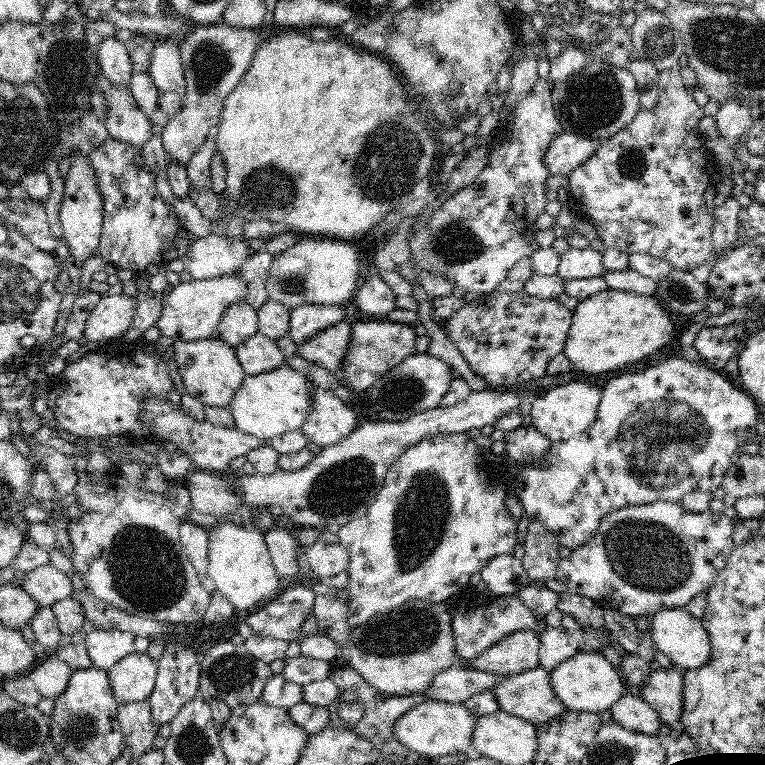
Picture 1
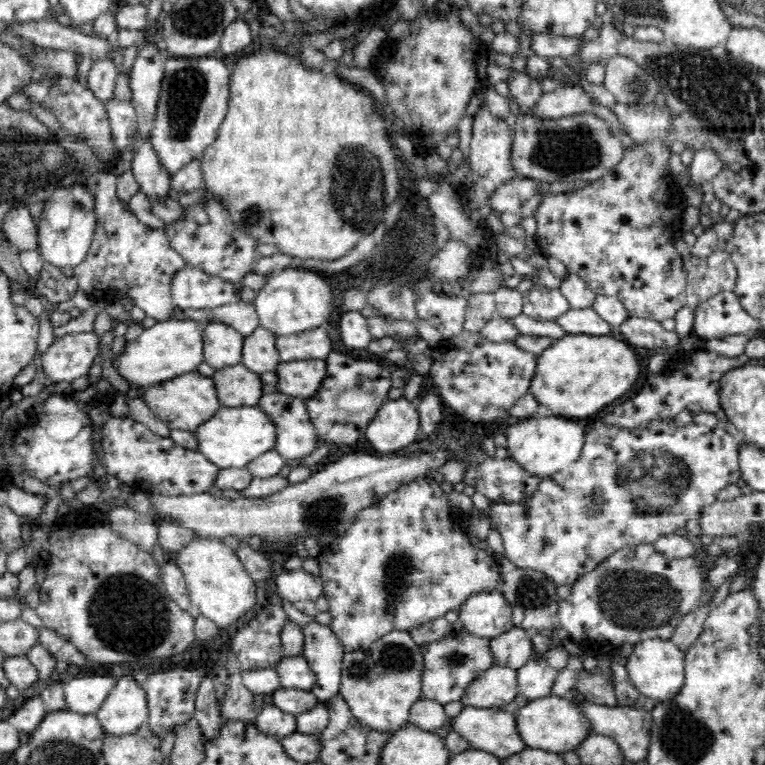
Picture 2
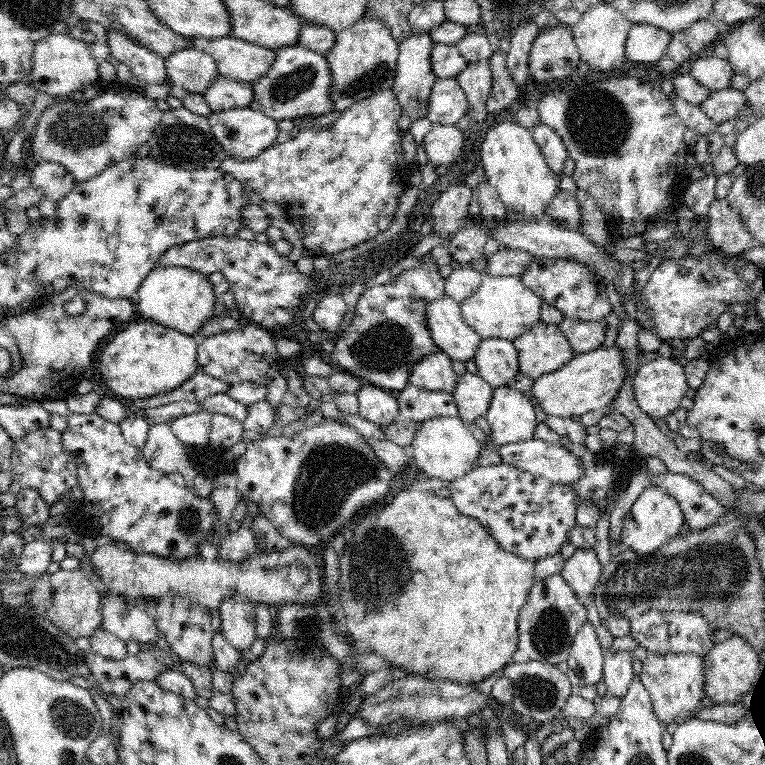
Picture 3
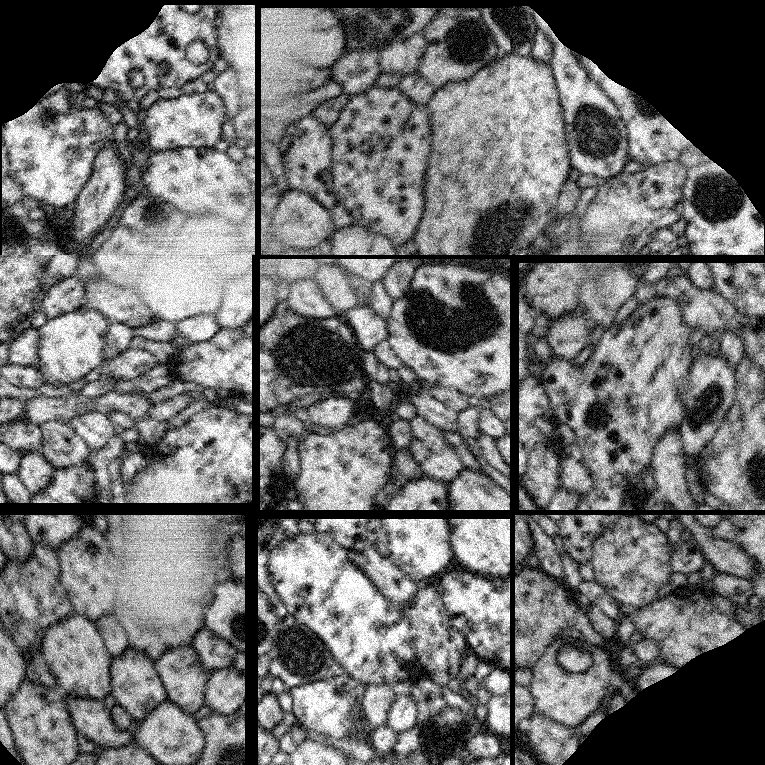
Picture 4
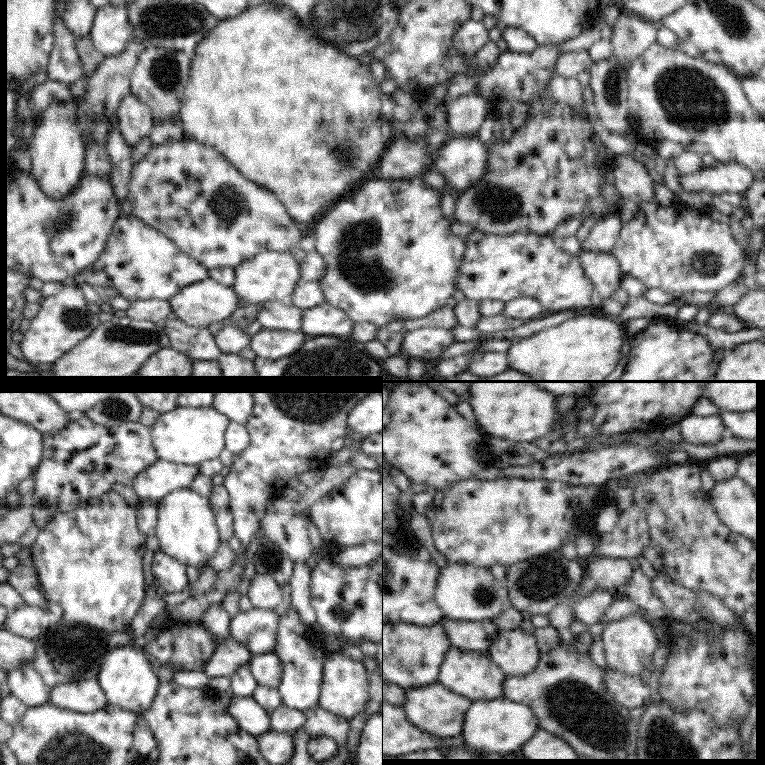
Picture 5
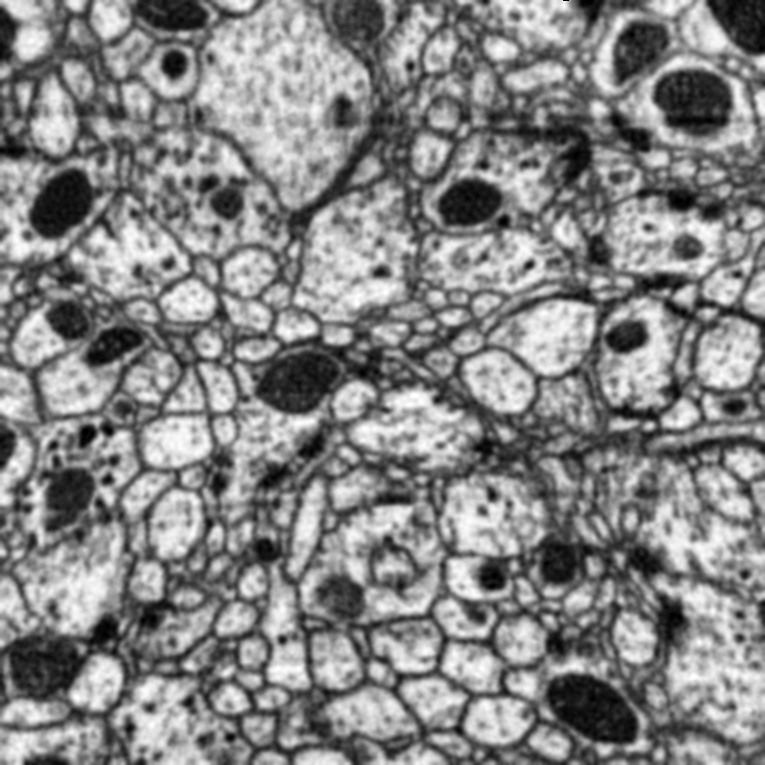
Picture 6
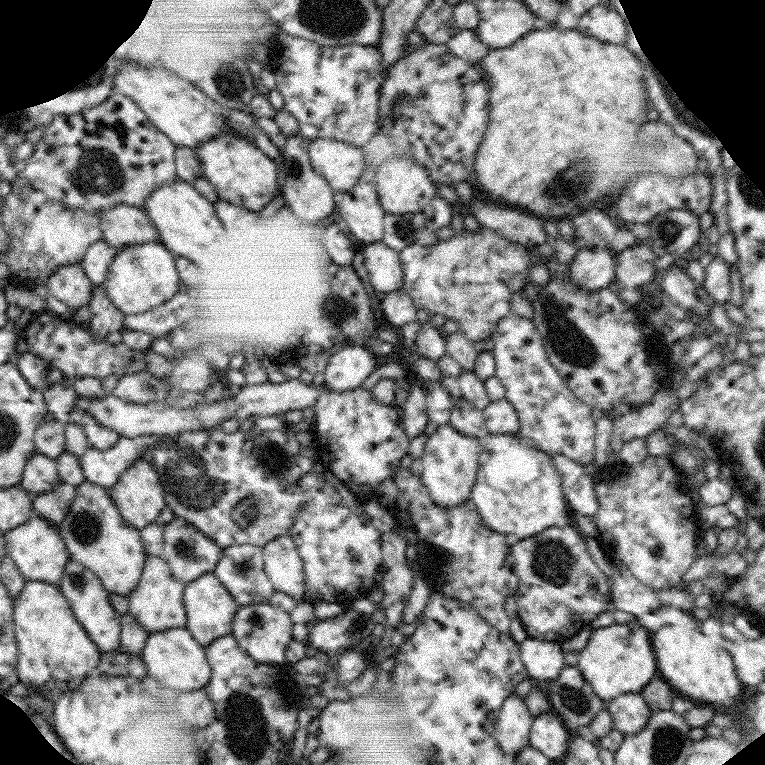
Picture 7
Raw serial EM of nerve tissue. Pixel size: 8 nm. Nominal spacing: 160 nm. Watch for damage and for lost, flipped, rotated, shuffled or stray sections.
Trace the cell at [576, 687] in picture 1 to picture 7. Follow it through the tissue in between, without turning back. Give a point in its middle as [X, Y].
[172, 658]

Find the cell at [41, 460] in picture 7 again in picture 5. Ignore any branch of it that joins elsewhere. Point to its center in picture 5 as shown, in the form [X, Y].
[277, 748]

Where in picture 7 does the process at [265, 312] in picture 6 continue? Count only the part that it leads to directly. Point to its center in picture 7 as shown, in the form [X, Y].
[359, 208]

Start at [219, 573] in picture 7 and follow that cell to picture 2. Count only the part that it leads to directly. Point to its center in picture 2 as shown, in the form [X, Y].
[515, 649]

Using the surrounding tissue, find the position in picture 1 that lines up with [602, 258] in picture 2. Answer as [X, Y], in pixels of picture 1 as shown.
[627, 209]

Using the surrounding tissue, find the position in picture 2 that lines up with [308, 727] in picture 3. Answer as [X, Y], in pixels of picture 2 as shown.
[414, 33]

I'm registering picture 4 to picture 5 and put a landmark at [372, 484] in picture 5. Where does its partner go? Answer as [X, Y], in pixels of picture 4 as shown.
[267, 450]

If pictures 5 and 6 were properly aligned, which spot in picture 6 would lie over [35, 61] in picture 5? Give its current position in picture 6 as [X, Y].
[37, 58]

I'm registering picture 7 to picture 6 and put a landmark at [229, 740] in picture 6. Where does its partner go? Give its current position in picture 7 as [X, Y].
[19, 470]

